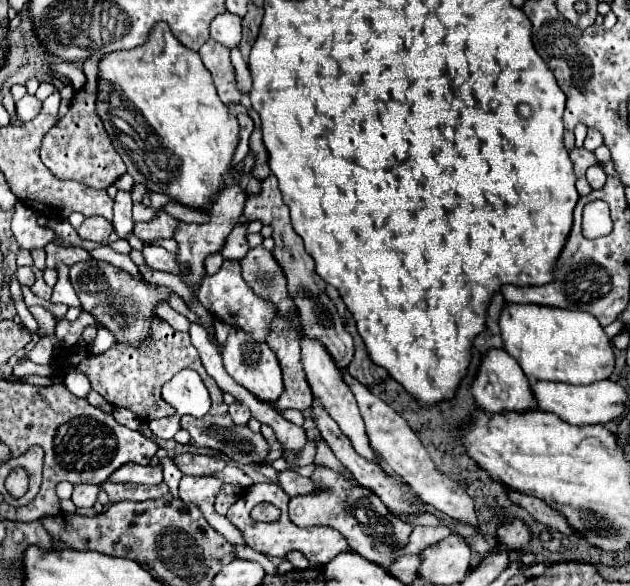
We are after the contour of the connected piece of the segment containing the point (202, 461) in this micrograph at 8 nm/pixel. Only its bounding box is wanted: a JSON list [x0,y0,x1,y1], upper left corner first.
[175,454,225,476]

